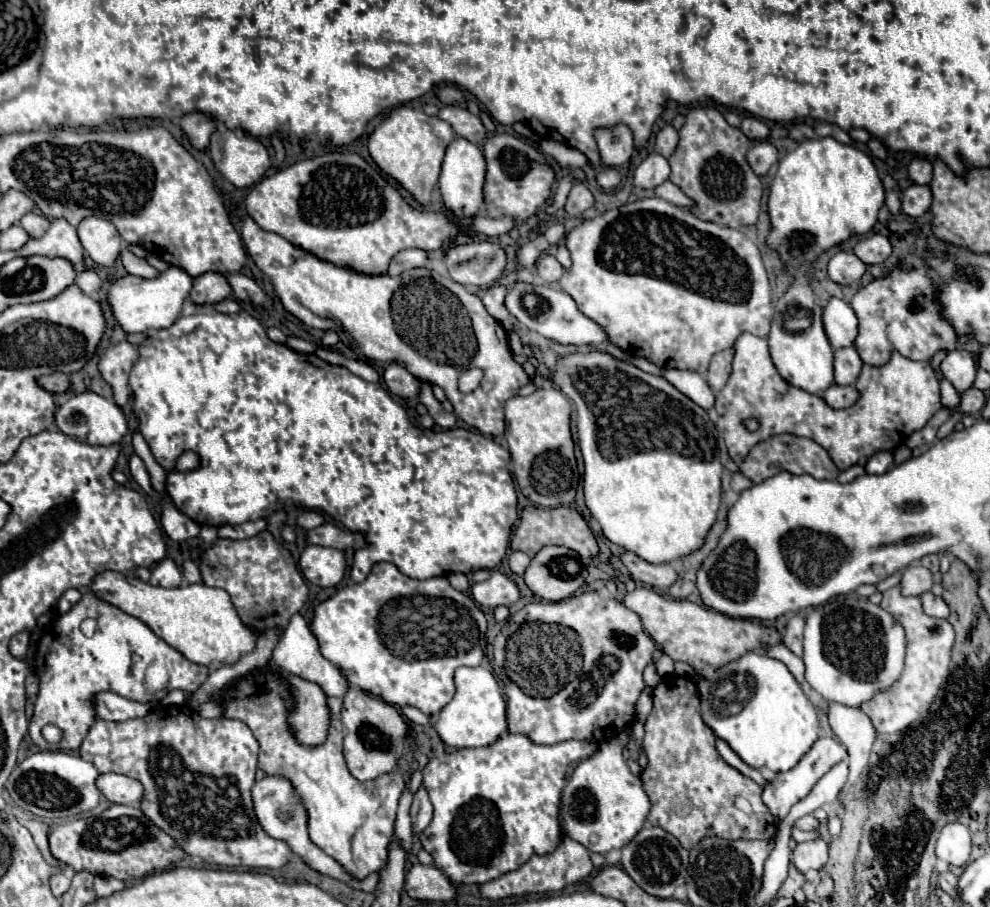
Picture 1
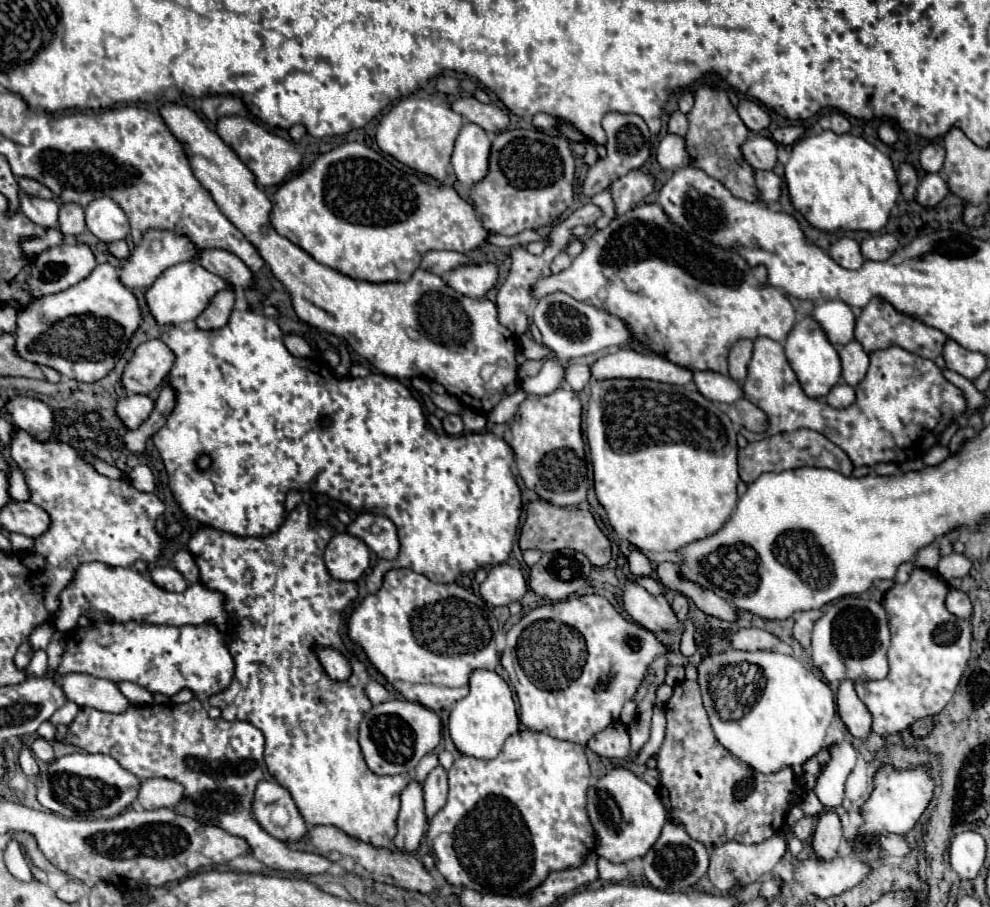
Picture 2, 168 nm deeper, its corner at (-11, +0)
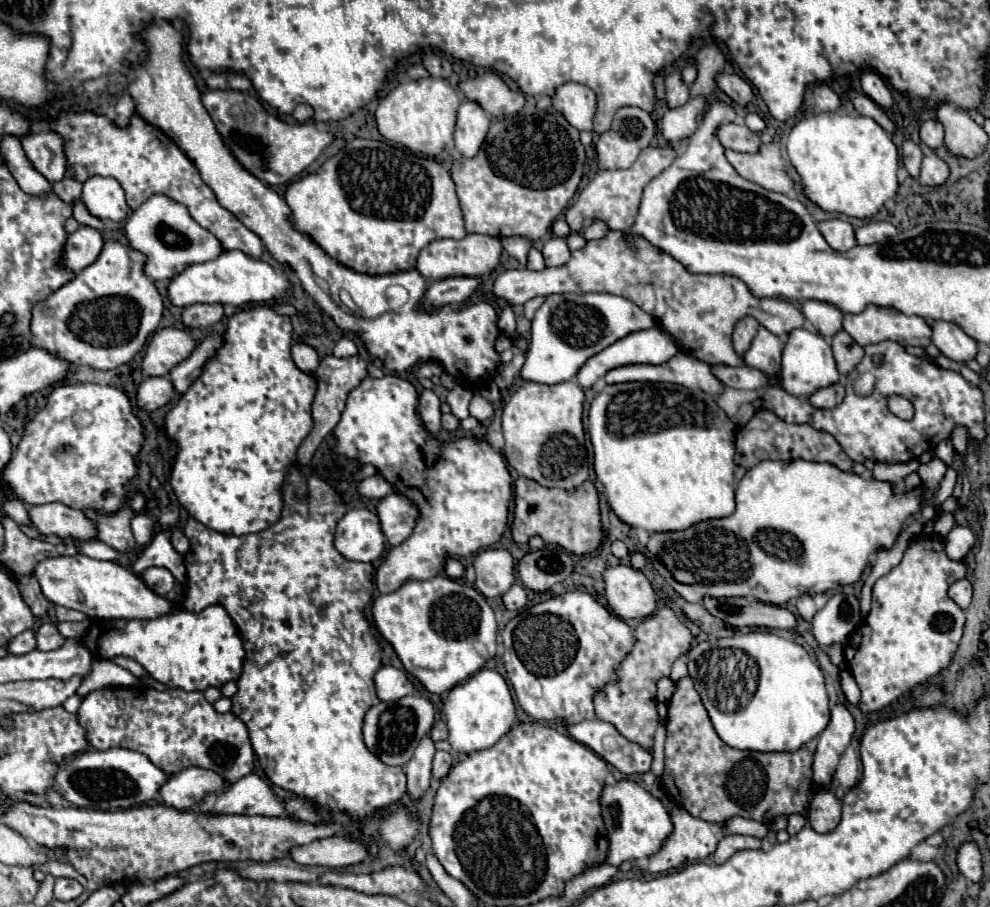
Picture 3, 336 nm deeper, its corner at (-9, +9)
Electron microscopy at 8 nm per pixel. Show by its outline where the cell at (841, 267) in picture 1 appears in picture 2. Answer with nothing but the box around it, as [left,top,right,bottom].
[829,236,865,270]

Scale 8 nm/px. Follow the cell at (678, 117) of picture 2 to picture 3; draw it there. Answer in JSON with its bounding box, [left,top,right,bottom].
[665,73,689,109]

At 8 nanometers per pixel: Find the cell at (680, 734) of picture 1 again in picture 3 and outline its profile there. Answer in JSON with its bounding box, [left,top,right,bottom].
[661,677,813,825]

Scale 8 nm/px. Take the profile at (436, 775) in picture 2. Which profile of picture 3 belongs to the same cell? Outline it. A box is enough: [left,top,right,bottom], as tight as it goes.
[433,751,453,779]

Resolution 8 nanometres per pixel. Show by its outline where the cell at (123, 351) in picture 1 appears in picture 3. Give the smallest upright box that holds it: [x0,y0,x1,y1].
[141,327,195,377]

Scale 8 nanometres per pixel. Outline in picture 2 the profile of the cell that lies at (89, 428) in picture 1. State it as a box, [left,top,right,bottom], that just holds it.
[117,394,155,430]

